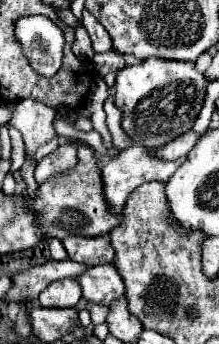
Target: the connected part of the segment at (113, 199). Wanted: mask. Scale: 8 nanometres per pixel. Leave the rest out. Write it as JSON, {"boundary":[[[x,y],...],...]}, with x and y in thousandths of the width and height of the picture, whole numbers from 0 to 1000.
{"boundary":[[[607,422],[553,445],[534,445],[489,480],[470,480],[461,491],[461,509],[470,509],[470,538],[479,538],[479,578],[489,590],[507,596],[507,608],[543,608],[562,596],[562,584],[580,584],[580,573],[635,544],[635,538],[662,538],[680,526],[763,526],[799,491],[817,491],[817,480],[836,480],[845,456],[826,462],[799,462],[799,468],[763,468],[763,462],[735,462],[699,445],[680,445],[671,433],[653,433],[644,422]]]}

